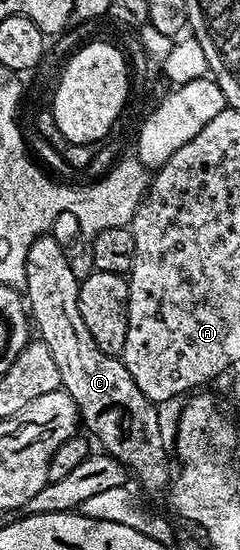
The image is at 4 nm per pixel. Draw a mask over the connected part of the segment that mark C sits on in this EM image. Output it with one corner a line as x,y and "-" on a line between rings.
49,233
39,235
28,247
24,290
30,318
36,330
39,329
40,340
51,350
51,357
59,368
62,390
75,401
84,428
86,425
97,435
106,454
115,456
132,474
134,471
147,490
165,491
171,481
171,471
169,475
160,408
139,389
118,356
103,353
95,345
95,337
88,332
79,312
80,280
65,251

